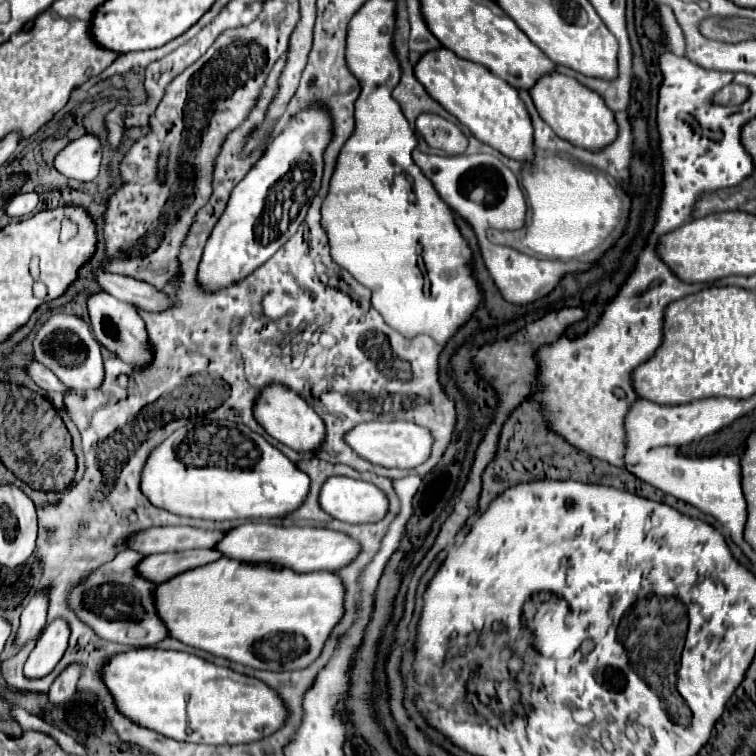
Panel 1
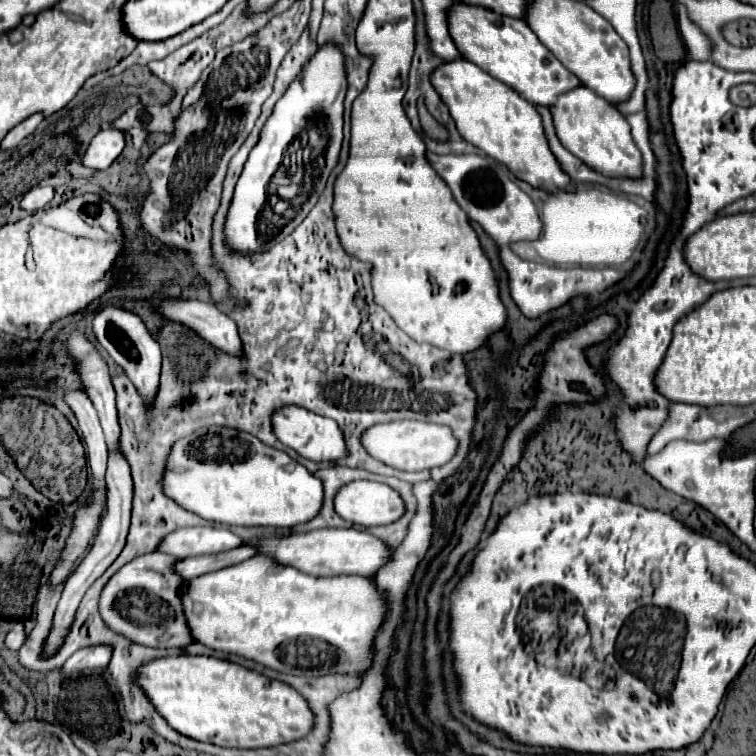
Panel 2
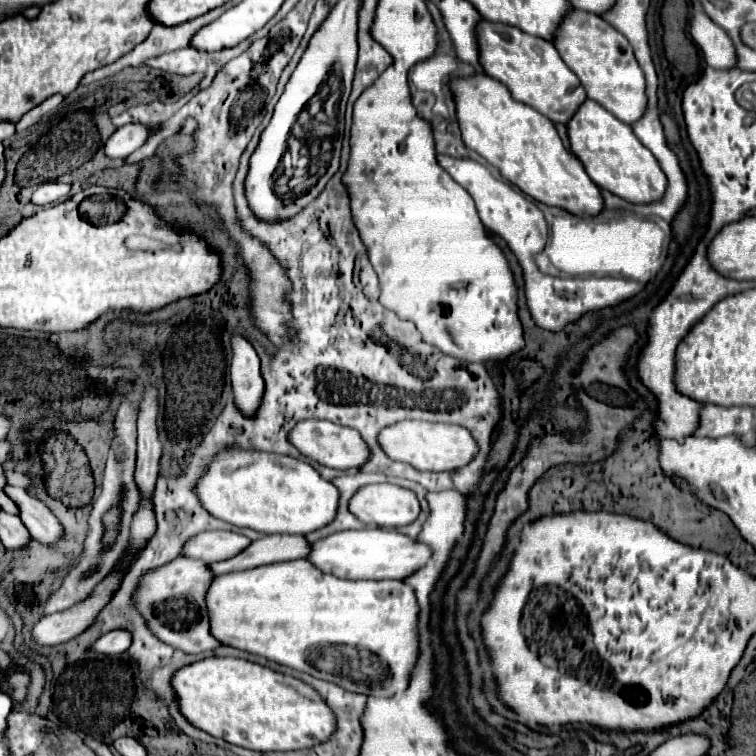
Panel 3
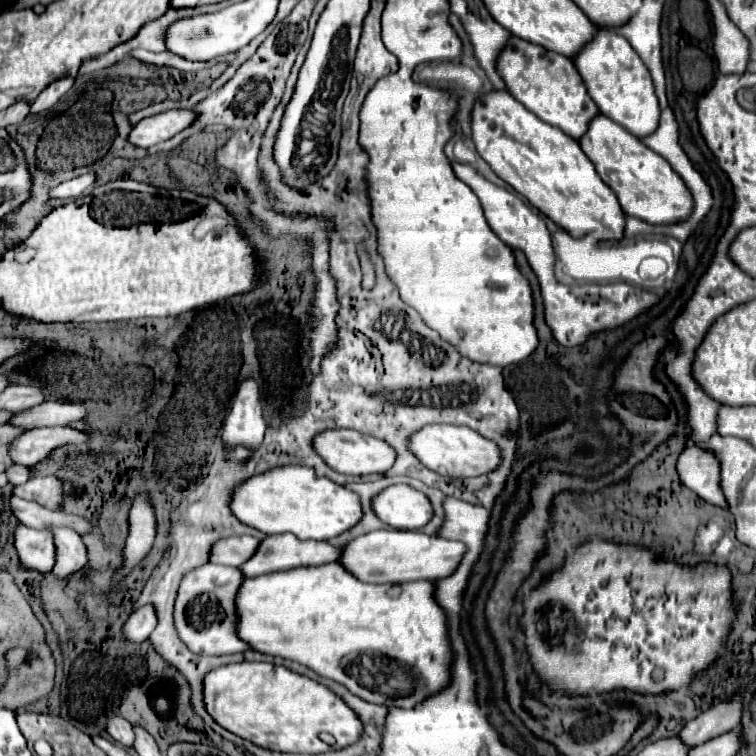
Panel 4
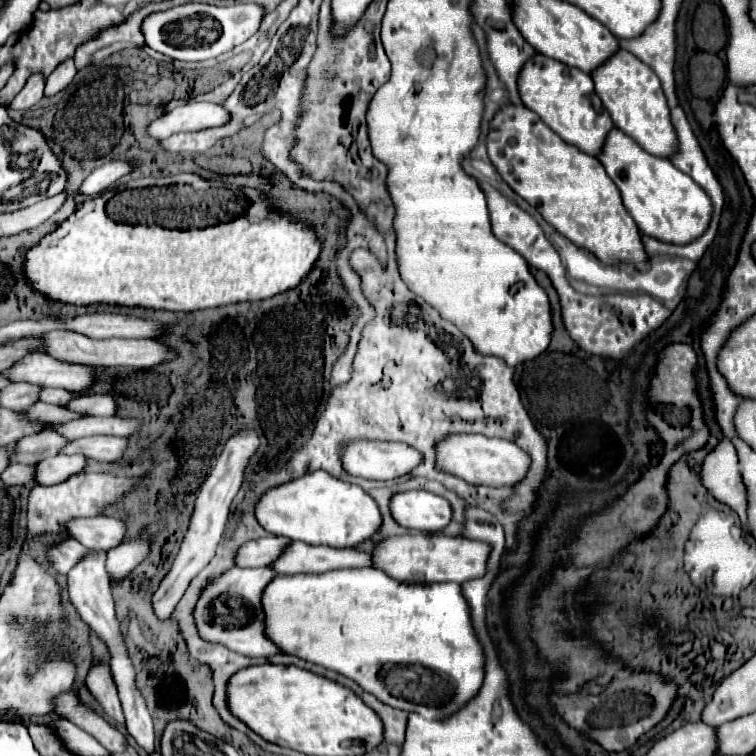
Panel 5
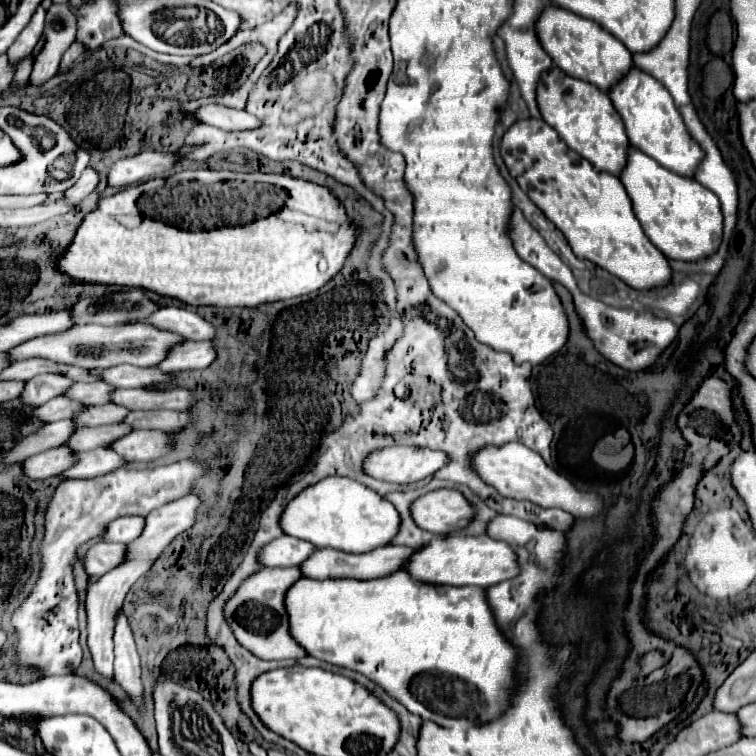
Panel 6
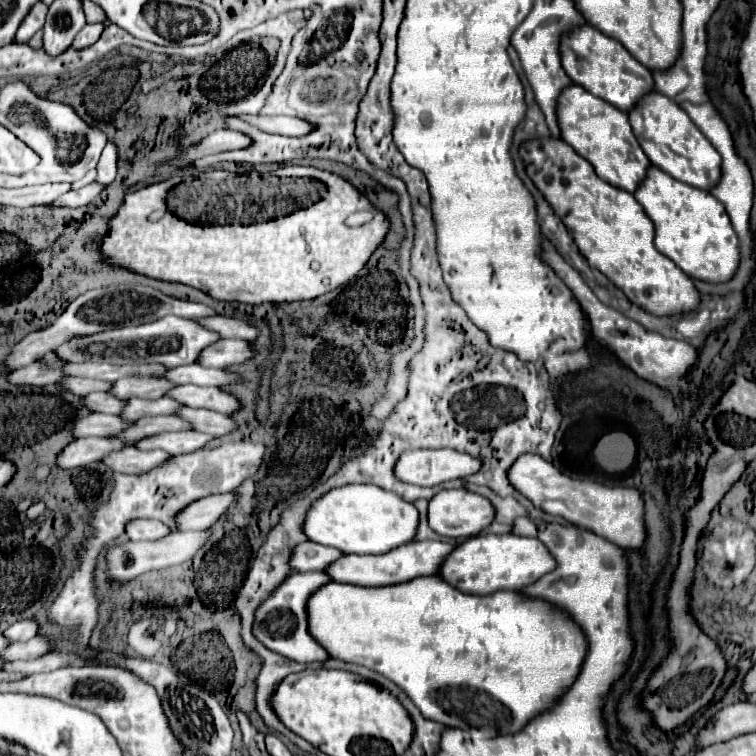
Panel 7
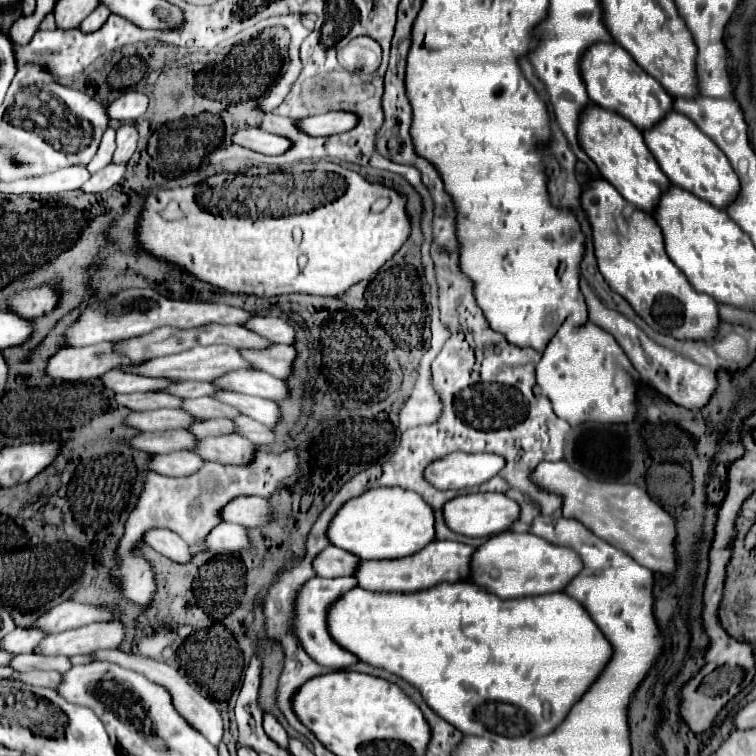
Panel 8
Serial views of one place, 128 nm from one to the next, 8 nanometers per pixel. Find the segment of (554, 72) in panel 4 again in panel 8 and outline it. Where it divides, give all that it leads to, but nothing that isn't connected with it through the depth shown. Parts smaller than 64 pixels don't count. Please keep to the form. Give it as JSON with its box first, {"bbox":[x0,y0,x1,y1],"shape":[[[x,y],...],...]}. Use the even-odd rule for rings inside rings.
{"bbox":[580,104,670,212],"shape":[[[590,104],[580,116],[580,148],[598,166],[602,178],[606,178],[630,204],[644,212],[654,212],[656,202],[660,194],[668,188],[670,180],[664,176],[654,156],[646,148],[642,132],[630,120],[608,112],[598,104]]]}

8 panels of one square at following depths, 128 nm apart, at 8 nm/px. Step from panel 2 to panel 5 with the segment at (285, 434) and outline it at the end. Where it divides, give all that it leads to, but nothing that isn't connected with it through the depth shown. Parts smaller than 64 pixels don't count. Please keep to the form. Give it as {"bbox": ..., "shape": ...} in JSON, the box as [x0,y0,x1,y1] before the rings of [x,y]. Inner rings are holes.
{"bbox":[340,440,422,480],"shape":[[[350,440],[340,450],[342,468],[366,480],[392,480],[416,468],[422,456],[402,442]]]}

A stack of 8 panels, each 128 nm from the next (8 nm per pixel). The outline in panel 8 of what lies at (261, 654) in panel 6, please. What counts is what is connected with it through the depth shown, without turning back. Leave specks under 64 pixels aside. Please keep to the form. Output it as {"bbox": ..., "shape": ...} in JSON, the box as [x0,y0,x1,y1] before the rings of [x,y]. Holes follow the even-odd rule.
{"bbox":[292,576,358,670],"shape":[[[312,576],[310,580],[306,580],[294,598],[294,620],[292,620],[292,632],[298,638],[300,646],[304,648],[304,652],[318,664],[326,666],[326,668],[334,668],[334,670],[342,670],[350,664],[356,664],[358,658],[350,652],[346,652],[344,648],[340,648],[328,634],[326,628],[326,612],[328,606],[340,598],[344,592],[348,592],[350,588],[356,586],[356,580],[352,580],[352,576],[340,576],[340,578],[320,578],[320,576]]]}

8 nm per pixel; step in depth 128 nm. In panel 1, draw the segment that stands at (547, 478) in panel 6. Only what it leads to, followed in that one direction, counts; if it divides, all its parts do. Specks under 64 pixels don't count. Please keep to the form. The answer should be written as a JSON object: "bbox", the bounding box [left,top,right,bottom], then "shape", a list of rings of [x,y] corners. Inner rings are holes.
{"bbox":[344,422,432,470],"shape":[[[364,422],[344,434],[344,442],[364,460],[386,466],[386,468],[406,468],[412,470],[426,462],[432,446],[432,436],[426,428],[414,422]]]}

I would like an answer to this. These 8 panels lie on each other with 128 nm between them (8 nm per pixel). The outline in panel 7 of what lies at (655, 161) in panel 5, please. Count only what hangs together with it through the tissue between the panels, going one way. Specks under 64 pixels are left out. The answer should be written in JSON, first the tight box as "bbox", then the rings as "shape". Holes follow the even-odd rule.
{"bbox":[634,166,740,282],"shape":[[[648,166],[646,178],[636,188],[634,198],[642,204],[644,212],[654,222],[656,250],[668,256],[690,278],[726,282],[734,276],[740,260],[736,232],[730,224],[728,214],[724,212],[724,206],[710,192],[696,192],[694,188],[674,180],[660,168]]]}

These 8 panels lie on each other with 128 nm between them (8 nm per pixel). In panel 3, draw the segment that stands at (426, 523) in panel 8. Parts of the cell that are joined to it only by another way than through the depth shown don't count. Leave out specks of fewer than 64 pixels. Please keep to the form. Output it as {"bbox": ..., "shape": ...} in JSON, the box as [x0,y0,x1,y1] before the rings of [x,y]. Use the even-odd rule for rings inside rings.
{"bbox":[194,448,338,534],"shape":[[[242,448],[220,450],[214,456],[214,460],[206,466],[204,474],[198,478],[194,492],[202,508],[208,510],[214,518],[240,528],[252,528],[264,534],[306,534],[318,530],[334,520],[338,506],[336,486],[320,478],[310,464],[284,454],[270,454],[270,452],[242,450]]]}

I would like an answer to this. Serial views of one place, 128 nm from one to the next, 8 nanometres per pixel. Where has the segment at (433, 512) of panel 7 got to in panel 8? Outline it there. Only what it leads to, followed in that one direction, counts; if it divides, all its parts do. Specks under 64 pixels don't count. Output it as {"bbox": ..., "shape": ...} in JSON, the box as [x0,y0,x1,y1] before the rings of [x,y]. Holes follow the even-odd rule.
{"bbox":[442,494,518,538],"shape":[[[466,494],[466,496],[456,496],[452,500],[448,500],[442,506],[442,516],[446,526],[462,536],[468,538],[488,538],[494,534],[504,532],[516,518],[518,518],[518,504],[514,500],[510,500],[504,494]]]}

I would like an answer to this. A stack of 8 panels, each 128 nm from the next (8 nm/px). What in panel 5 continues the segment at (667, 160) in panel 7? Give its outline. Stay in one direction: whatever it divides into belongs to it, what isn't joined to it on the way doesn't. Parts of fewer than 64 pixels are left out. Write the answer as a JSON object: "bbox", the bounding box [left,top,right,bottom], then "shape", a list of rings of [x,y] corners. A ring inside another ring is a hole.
{"bbox":[590,48,678,158],"shape":[[[620,48],[616,56],[612,56],[608,64],[596,68],[596,72],[590,78],[594,80],[594,90],[600,96],[604,108],[610,112],[610,118],[616,128],[634,138],[646,152],[654,156],[668,158],[670,154],[676,152],[678,142],[674,128],[670,124],[670,110],[666,104],[666,96],[662,92],[660,80],[646,64],[640,64],[636,56]]]}

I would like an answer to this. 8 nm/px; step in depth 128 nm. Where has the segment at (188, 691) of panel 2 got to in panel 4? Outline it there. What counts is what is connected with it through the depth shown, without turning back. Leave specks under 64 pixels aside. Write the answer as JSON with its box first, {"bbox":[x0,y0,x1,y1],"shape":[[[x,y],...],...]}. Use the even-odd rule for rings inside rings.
{"bbox":[202,662,362,754],"shape":[[[266,662],[224,664],[208,672],[202,682],[204,708],[224,730],[268,750],[322,754],[340,750],[360,738],[362,722],[326,686],[300,676],[284,666]],[[318,734],[330,734],[334,744],[326,744]]]}

